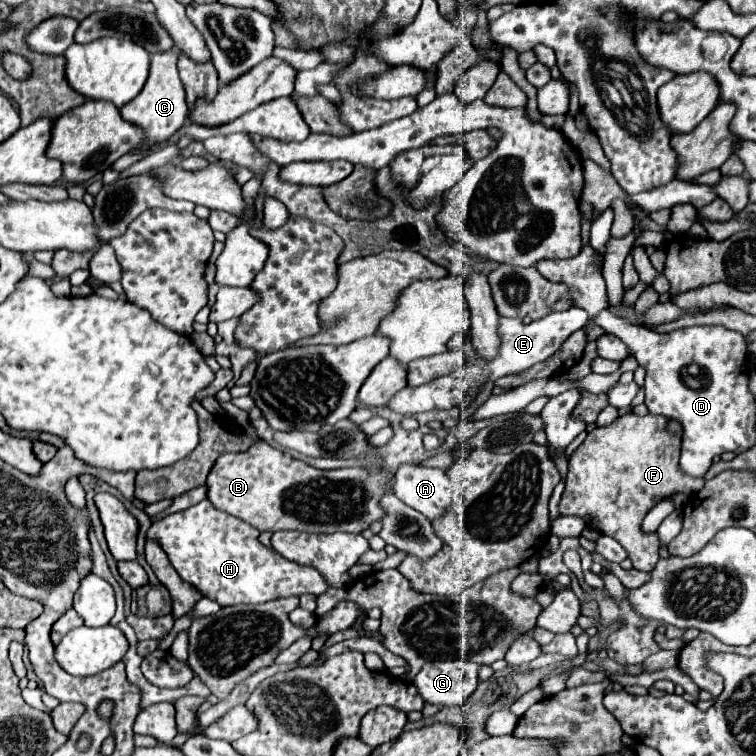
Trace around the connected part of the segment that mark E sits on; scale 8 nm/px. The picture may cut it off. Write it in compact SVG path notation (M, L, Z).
M570 308L570 310L564 310L564 312L554 312L554 314L550 314L550 316L544 316L544 318L540 318L540 320L534 320L534 322L530 322L530 324L524 324L520 318L506 318L506 316L500 316L500 348L498 348L498 354L496 354L492 360L484 360L484 358L472 348L470 334L466 334L466 336L454 336L454 338L447 343L447 348L448 350L452 350L452 348L449 348L449 344L458 344L458 346L460 346L460 350L464 352L464 358L466 358L464 366L458 368L456 372L450 372L448 376L436 378L436 380L432 380L432 382L428 382L428 384L424 384L424 386L418 386L418 388L402 388L400 392L394 394L394 398L390 400L388 406L390 406L394 412L398 412L398 414L416 414L416 412L428 412L428 410L450 410L450 408L456 408L456 406L462 406L462 410L466 410L466 408L474 402L474 398L482 392L482 388L484 388L486 384L494 384L496 380L500 380L500 378L504 378L504 376L520 374L520 372L532 368L534 364L538 364L538 362L550 358L550 356L560 348L560 344L562 344L574 330L582 328L582 326L588 324L588 322L590 322L590 318L588 318L588 314L586 314L582 308Z

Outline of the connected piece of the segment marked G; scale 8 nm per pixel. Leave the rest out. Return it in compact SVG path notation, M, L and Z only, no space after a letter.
M432 660L414 676L422 698L436 706L460 706L478 686L478 664L471 660Z

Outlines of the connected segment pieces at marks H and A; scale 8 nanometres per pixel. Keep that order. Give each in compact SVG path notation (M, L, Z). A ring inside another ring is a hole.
M210 500L164 516L148 530L148 538L156 538L168 554L176 572L196 586L204 596L216 600L221 608L236 604L262 604L284 596L322 594L330 588L328 580L302 564L290 564L274 548L258 540L256 528L236 516L216 510Z
M400 464L394 478L394 492L400 500L404 500L414 510L422 512L428 520L440 518L450 504L450 480L440 468L426 468L422 464Z

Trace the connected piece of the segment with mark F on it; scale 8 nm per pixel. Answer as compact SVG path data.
M632 412L618 416L610 426L594 428L592 432L588 432L586 440L572 452L568 462L566 490L562 494L558 510L564 516L580 516L588 528L616 538L626 548L634 568L650 572L658 562L660 540L656 532L642 530L644 516L666 496L672 496L674 492L696 494L704 486L702 478L690 478L680 472L678 458L680 458L680 438L666 432L666 416L654 416L654 414L636 416Z

